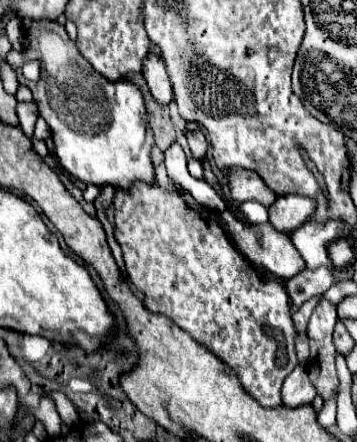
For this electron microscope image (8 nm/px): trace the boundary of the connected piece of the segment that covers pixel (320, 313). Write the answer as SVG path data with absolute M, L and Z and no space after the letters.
M321 298L311 314L307 336L311 344L309 376L323 400L329 400L339 384L335 370L335 346L333 346L333 326L339 320L337 306Z

